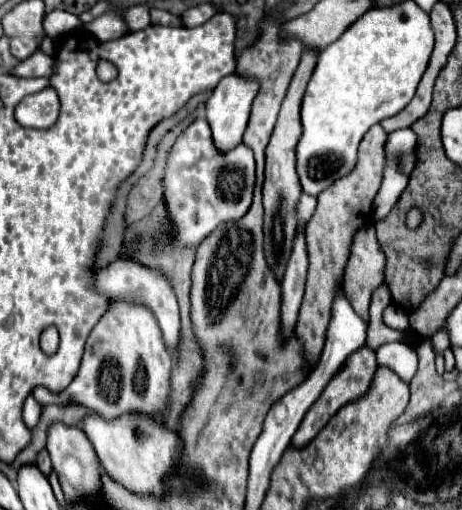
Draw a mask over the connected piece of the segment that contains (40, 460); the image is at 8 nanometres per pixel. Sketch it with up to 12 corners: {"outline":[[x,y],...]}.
{"outline":[[43,449],[37,456],[37,467],[49,476],[52,464],[47,449]]}

